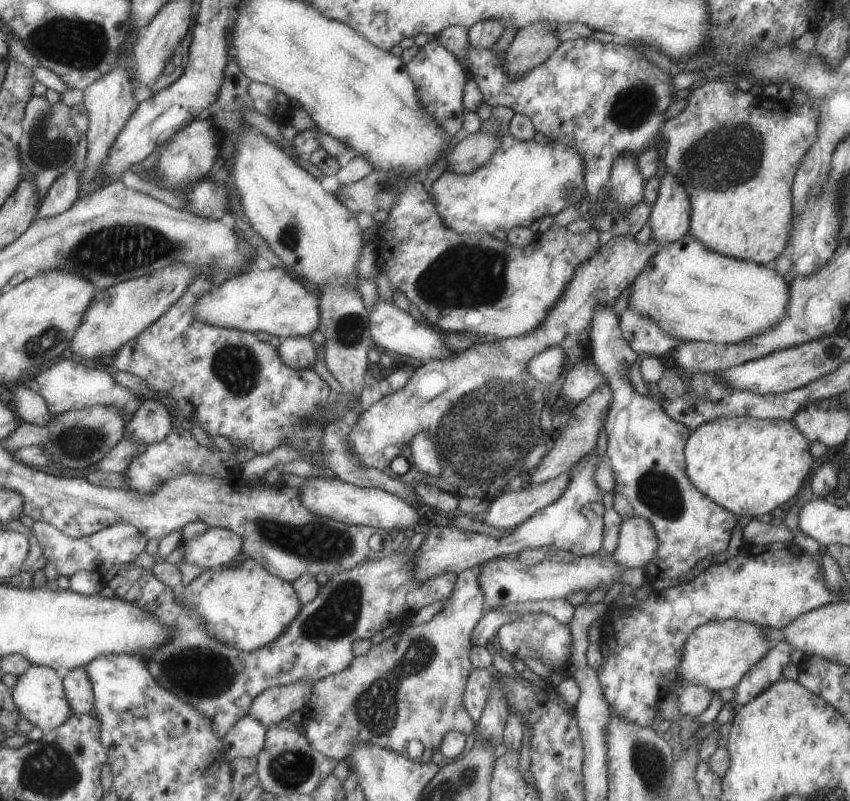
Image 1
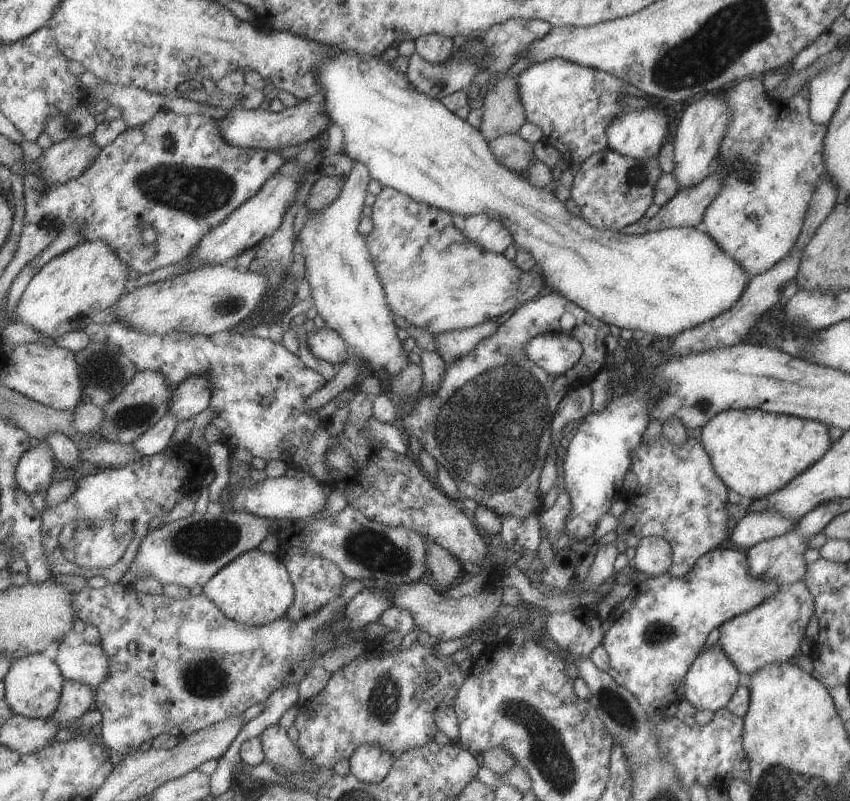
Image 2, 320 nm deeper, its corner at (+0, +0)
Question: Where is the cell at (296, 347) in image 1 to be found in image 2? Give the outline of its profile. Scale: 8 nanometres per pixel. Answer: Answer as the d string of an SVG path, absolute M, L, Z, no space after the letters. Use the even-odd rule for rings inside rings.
M327 326L307 332L306 341L309 350L317 358L322 358L336 367L345 363L351 356L344 340Z

